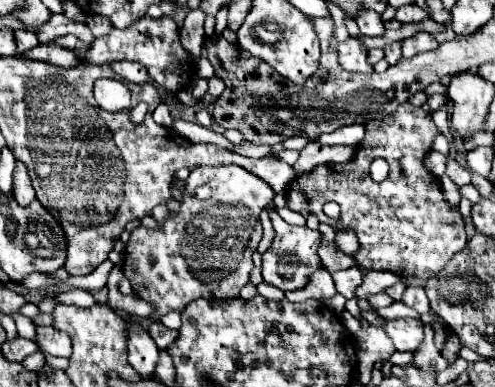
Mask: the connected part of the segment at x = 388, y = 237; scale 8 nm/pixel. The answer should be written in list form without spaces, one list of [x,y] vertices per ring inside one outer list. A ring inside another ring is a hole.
[[[405,101],[391,115],[367,123],[365,139],[357,145],[349,163],[317,165],[311,173],[297,175],[285,193],[287,207],[305,217],[313,213],[335,231],[351,229],[359,241],[353,259],[363,273],[391,271],[401,277],[429,279],[467,245],[459,209],[445,201],[439,179],[423,167],[435,135],[433,119],[423,109]],[[377,157],[389,161],[389,175],[381,183],[375,183],[369,175],[369,165]],[[327,201],[335,201],[341,207],[337,221],[323,213]]]

